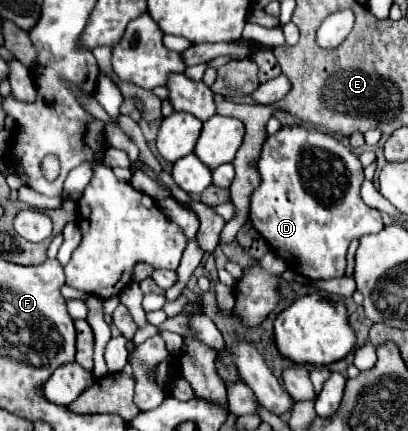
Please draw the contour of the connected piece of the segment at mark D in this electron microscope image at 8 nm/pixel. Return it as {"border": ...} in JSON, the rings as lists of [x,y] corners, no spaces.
{"border":[[[283,125],[275,135],[269,135],[259,159],[261,183],[251,195],[251,223],[269,243],[271,251],[281,255],[287,267],[309,279],[335,279],[345,275],[347,249],[353,239],[383,229],[383,219],[377,209],[363,203],[359,189],[363,183],[363,165],[357,153],[333,135],[311,127]]]}

